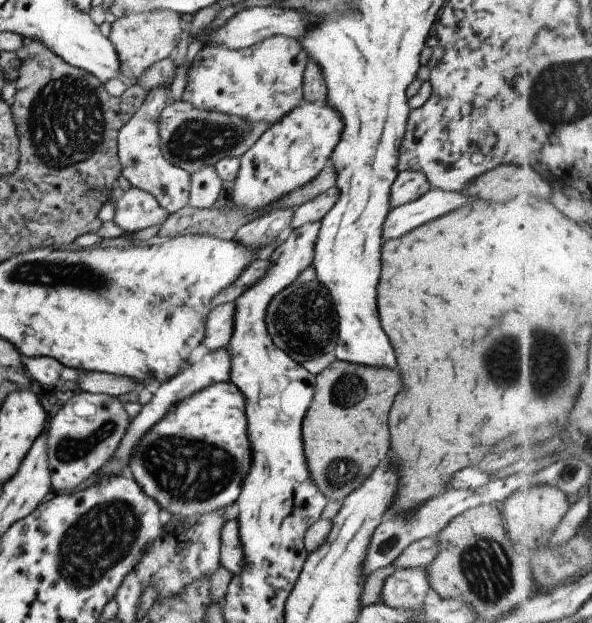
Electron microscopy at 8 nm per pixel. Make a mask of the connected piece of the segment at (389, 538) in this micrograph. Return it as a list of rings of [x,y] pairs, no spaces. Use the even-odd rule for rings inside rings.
[[[449,489],[441,497],[433,497],[433,501],[427,501],[425,505],[421,505],[421,509],[417,509],[417,513],[409,513],[409,515],[395,513],[393,515],[393,511],[387,511],[389,519],[383,519],[383,523],[375,529],[371,543],[367,547],[367,555],[365,555],[361,573],[367,578],[373,571],[393,564],[408,545],[420,539],[436,537],[439,531],[456,515],[480,505],[481,493],[479,491],[475,491],[475,489]],[[403,517],[407,517],[407,519],[403,519]]]

